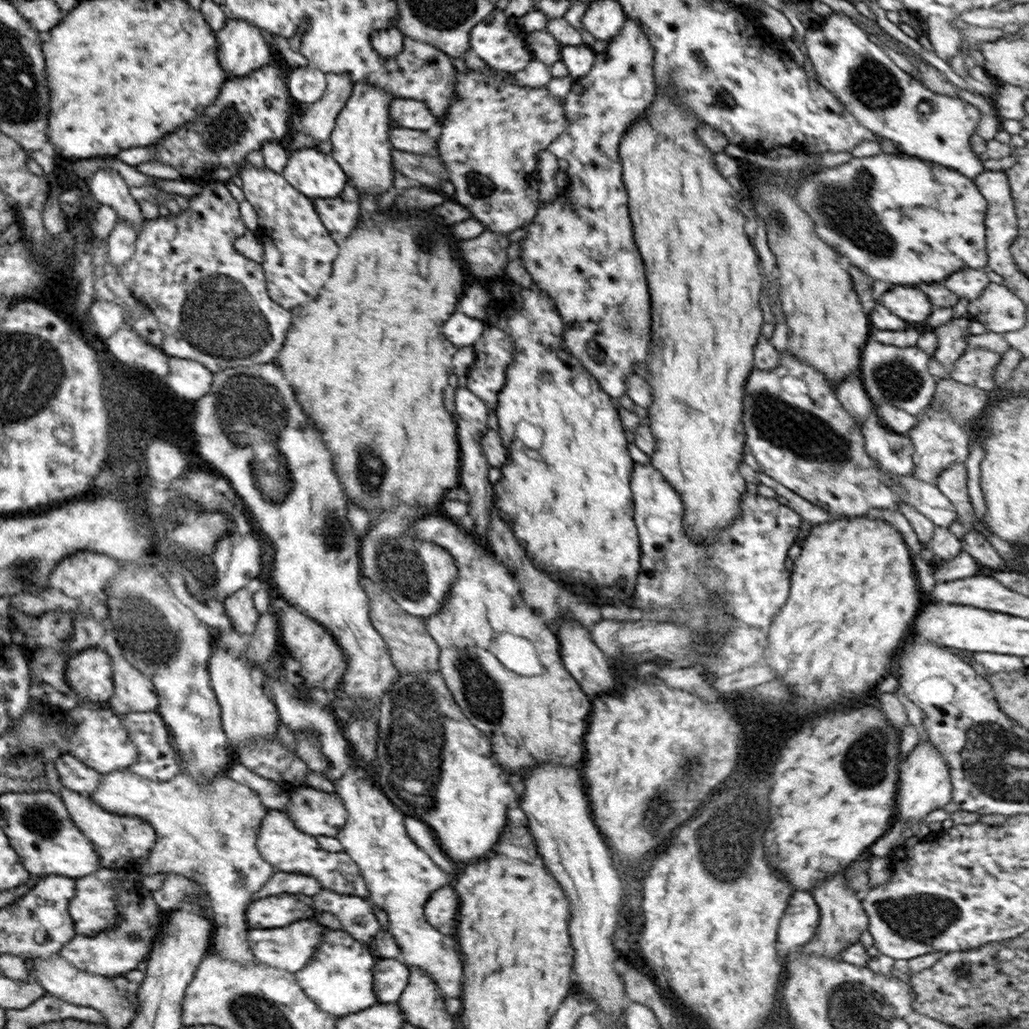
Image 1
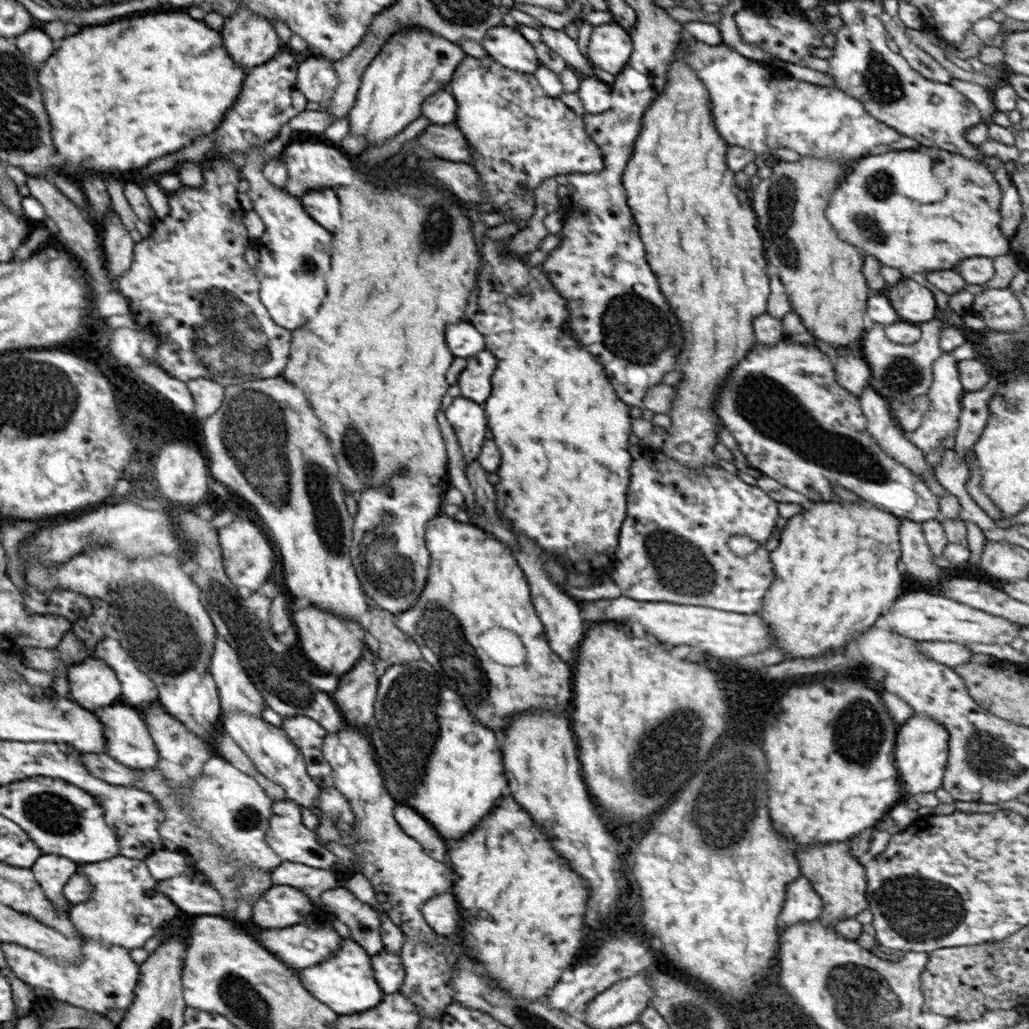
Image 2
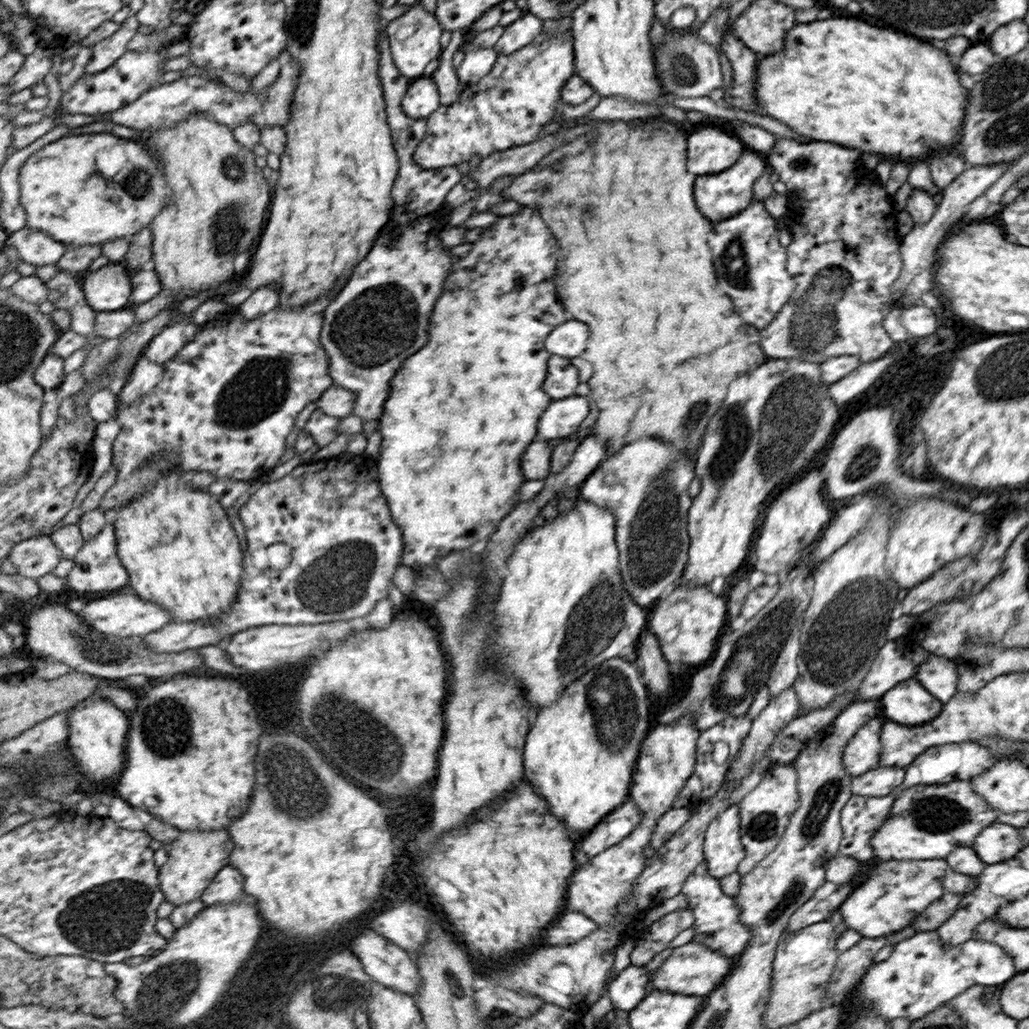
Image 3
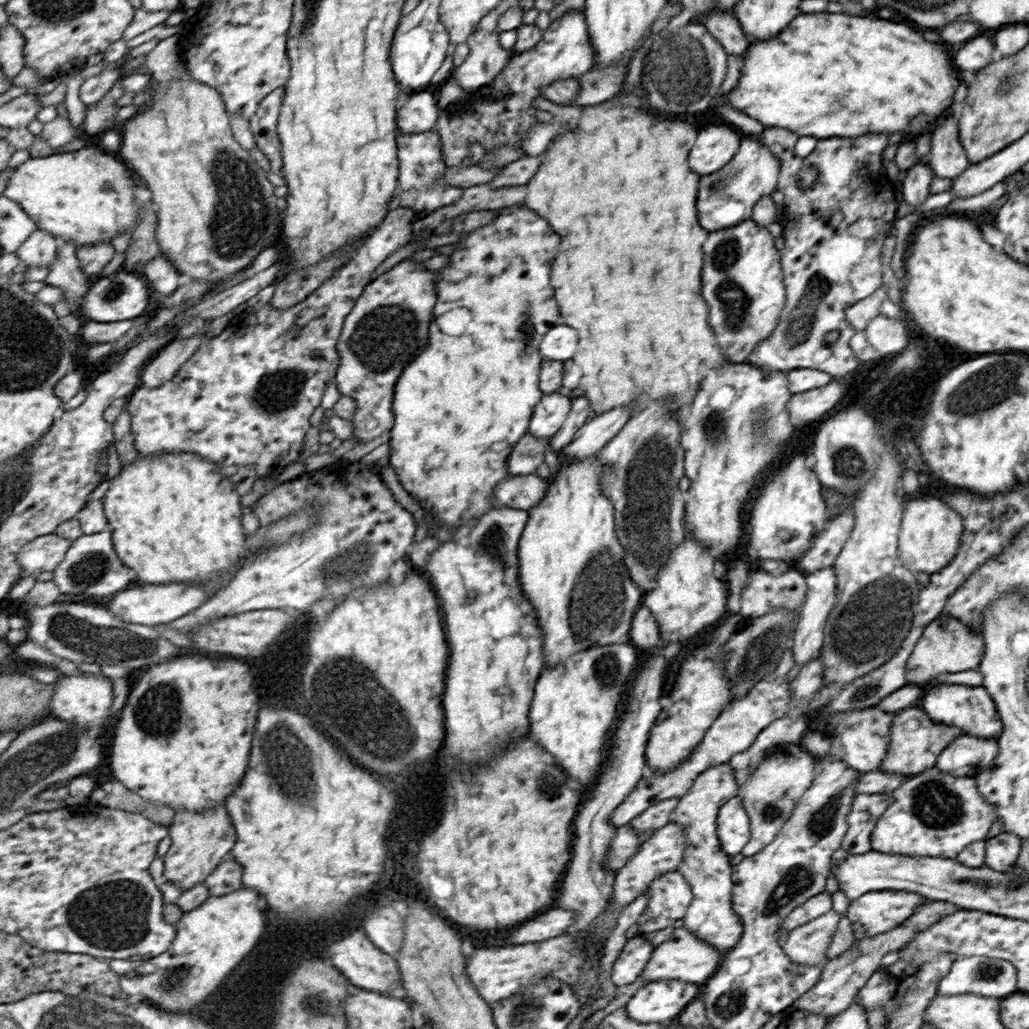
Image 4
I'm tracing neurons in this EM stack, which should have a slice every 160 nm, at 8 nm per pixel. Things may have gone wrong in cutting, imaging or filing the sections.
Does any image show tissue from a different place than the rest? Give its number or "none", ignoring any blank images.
none

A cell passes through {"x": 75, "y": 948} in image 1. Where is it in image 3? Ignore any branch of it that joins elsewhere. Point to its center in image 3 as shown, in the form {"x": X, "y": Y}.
{"x": 899, "y": 889}

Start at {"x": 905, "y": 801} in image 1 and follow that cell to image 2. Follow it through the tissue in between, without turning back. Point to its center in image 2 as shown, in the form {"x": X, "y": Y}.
{"x": 921, "y": 750}

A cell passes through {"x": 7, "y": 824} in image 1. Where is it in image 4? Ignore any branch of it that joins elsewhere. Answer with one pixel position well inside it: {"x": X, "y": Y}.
{"x": 933, "y": 815}

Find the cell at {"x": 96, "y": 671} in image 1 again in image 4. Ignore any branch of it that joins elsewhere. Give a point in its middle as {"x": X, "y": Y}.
{"x": 969, "y": 709}

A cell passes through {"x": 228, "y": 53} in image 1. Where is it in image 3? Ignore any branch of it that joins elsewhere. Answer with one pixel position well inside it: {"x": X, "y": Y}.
{"x": 761, "y": 28}

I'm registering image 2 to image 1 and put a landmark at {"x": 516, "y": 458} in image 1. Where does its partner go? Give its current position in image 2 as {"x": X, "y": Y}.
{"x": 505, "y": 459}

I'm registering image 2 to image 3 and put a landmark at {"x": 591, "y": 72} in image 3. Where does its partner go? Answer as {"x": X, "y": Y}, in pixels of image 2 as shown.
{"x": 433, "y": 82}

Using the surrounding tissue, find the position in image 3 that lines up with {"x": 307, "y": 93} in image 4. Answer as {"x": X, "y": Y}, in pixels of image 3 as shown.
{"x": 303, "y": 84}

